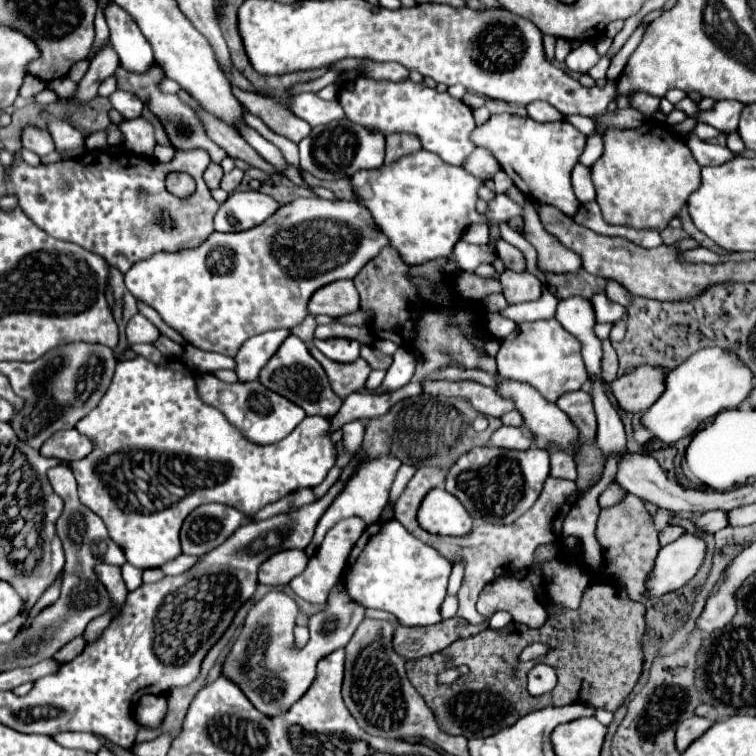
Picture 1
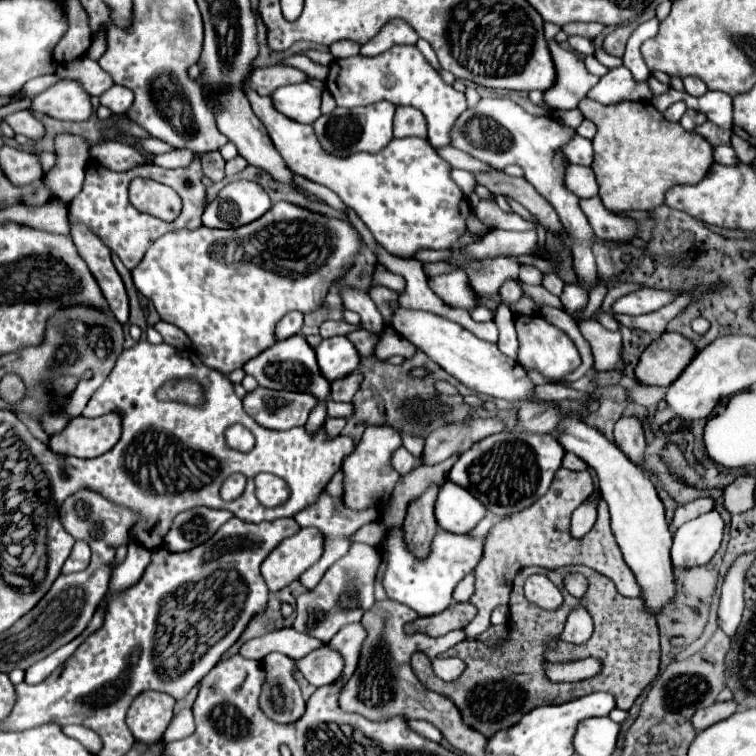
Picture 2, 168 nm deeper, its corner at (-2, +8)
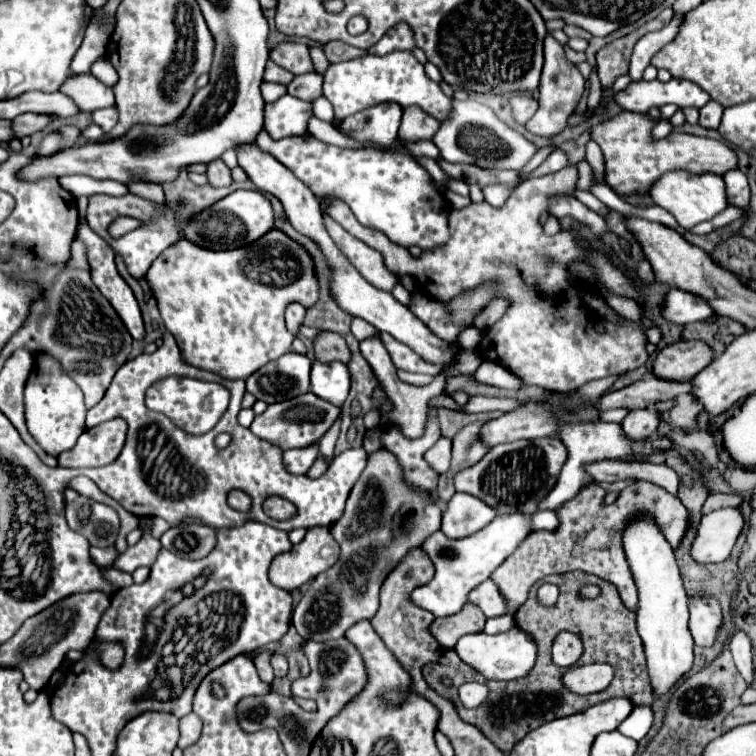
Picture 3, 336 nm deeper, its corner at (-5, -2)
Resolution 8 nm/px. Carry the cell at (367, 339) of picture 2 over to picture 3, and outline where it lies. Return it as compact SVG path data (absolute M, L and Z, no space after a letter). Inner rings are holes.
M321 332L317 338L313 338L313 352L315 360L323 364L329 364L333 360L349 362L349 348L345 346L345 340L333 332Z

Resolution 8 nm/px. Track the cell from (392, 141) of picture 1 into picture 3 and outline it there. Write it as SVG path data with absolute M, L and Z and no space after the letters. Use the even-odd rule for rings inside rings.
M409 106L403 110L403 120L399 128L401 140L431 140L439 130L439 120L419 110L419 106Z

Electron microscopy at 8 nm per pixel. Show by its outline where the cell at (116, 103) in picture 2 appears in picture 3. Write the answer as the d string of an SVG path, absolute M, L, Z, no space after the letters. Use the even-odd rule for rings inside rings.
M101 108L93 112L93 122L103 130L103 134L109 134L113 126L117 124L117 110L115 108Z

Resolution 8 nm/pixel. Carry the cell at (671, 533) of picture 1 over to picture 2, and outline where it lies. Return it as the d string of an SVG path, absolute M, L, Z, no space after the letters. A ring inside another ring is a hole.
M698 498L698 500L692 500L680 508L676 508L676 514L674 514L674 520L670 522L670 530L676 530L680 528L684 522L692 520L692 518L698 518L700 514L706 514L712 510L712 500L710 498Z

